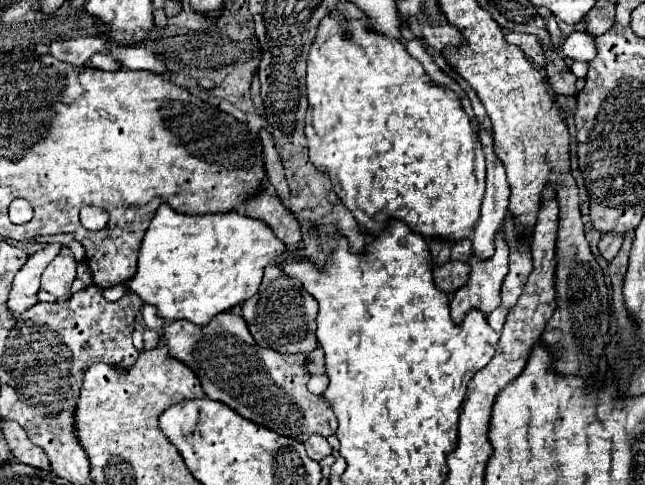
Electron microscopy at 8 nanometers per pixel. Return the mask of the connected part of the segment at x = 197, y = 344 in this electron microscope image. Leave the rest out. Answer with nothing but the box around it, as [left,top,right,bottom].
[164,312,338,442]

